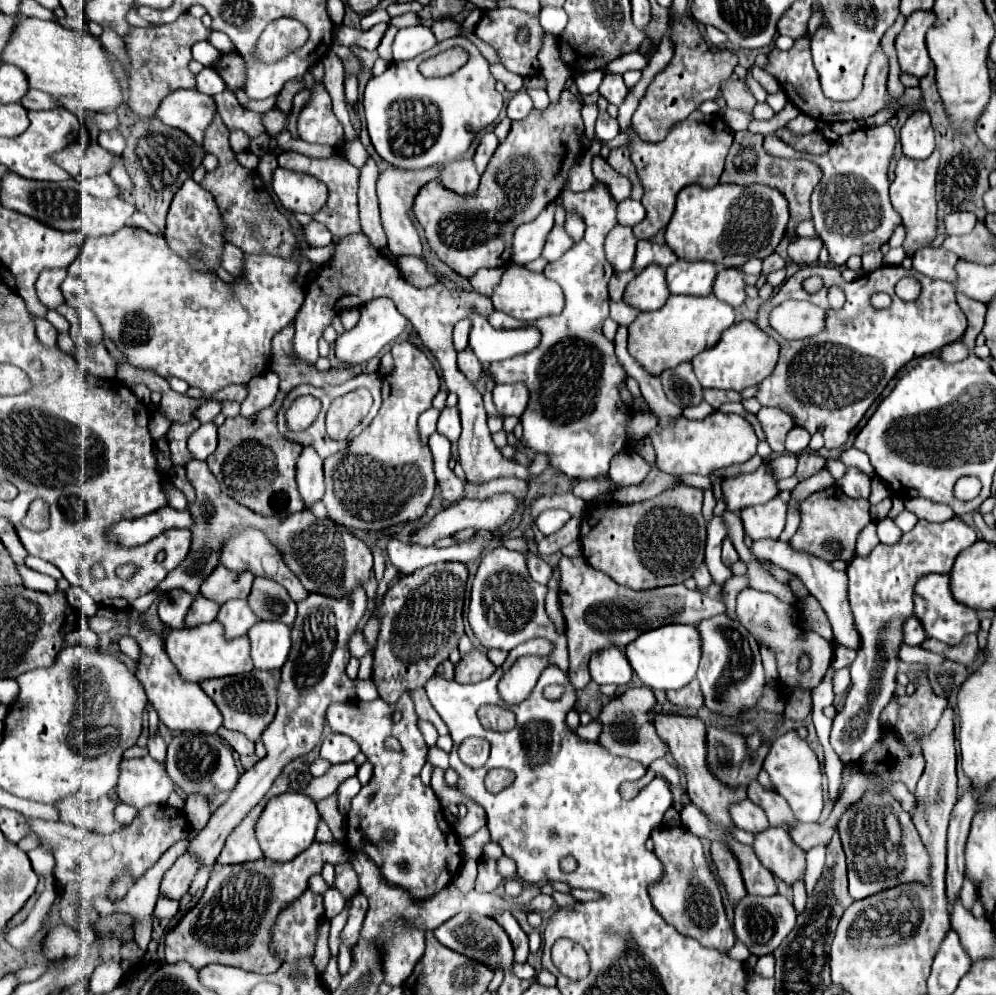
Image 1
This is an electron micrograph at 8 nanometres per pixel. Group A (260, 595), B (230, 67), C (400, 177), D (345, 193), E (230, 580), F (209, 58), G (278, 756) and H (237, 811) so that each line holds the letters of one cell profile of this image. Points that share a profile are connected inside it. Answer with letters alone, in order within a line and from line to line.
A
B
C
D
E
F
G H

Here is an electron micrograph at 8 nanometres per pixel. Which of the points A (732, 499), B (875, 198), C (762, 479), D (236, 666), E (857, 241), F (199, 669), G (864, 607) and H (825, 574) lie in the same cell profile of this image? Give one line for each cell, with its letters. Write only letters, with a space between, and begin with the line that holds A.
A C
B E
D F
G
H

